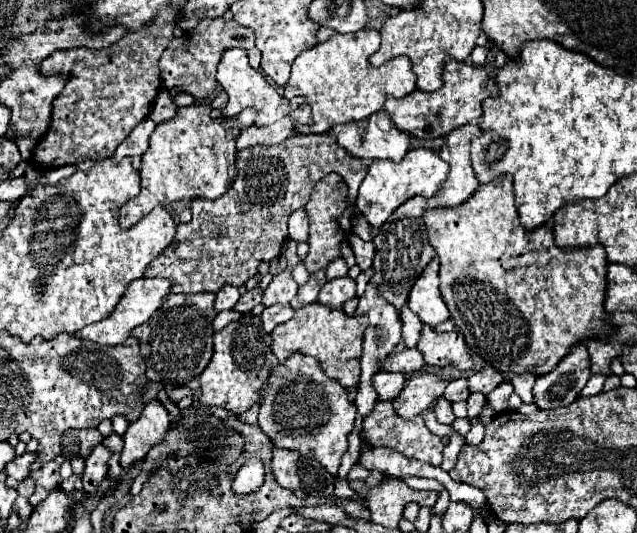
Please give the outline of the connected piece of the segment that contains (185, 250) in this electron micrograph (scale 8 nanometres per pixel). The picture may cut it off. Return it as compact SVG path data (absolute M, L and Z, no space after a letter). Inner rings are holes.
M296 135L278 145L258 145L238 151L238 177L234 181L238 185L238 193L236 187L230 187L226 195L214 201L194 199L190 203L192 221L186 225L178 225L174 243L146 269L146 277L170 279L172 293L218 293L222 285L240 287L250 277L260 279L269 271L269 263L260 261L272 261L282 253L282 245L288 239L288 217L310 201L310 191L314 189L314 185L332 171L344 177L344 181L352 187L352 195L356 195L358 185L366 175L364 161L346 153L346 149L336 143L334 135Z

